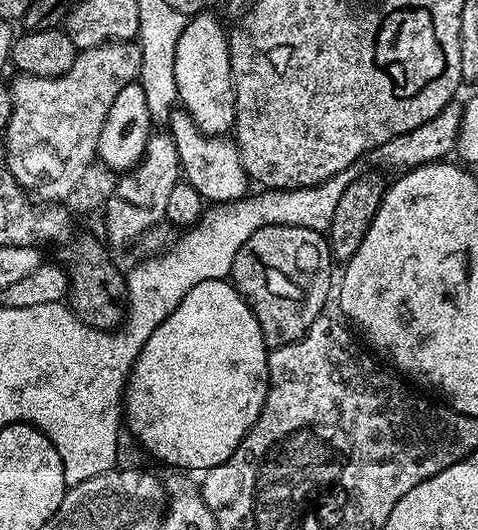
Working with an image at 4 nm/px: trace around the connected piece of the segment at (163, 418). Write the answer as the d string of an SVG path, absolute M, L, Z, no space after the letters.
M210 279L201 281L201 285L193 285L193 289L189 289L189 293L185 293L181 305L177 305L177 309L173 309L173 313L169 313L169 317L165 317L165 321L161 321L161 325L157 325L157 329L153 329L153 337L149 337L149 341L145 341L145 345L133 365L131 377L125 384L125 394L121 400L122 406L125 408L126 430L128 427L132 437L153 458L168 463L171 469L182 469L187 473L192 473L191 471L205 473L209 469L221 465L221 461L228 459L233 453L233 449L237 449L237 445L241 445L241 441L247 436L249 429L255 424L265 405L267 382L269 381L268 350L268 345L263 340L261 333L261 325L257 325L257 317L253 317L253 309L249 309L249 305L239 296L239 290L234 285L227 279Z

